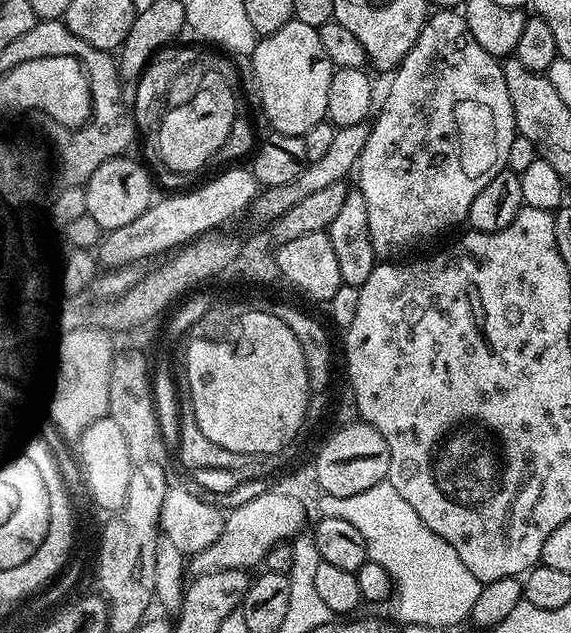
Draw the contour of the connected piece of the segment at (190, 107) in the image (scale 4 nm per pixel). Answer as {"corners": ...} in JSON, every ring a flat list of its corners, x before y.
{"corners":[[204,72,199,90,184,105,176,109,168,108,164,112,157,138,159,157,175,173,195,173,207,160,210,162,233,127,237,116,235,93,219,73,222,72]]}

